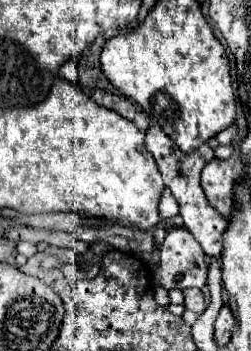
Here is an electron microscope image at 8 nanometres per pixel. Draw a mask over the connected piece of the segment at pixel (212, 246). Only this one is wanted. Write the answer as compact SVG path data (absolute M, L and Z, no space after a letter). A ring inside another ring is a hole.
M153 122L147 130L147 138L145 138L145 146L147 150L153 154L155 162L157 162L157 168L163 176L163 182L165 186L173 192L175 200L179 202L179 208L181 208L181 216L185 220L185 228L195 236L195 240L201 244L203 252L211 258L221 258L221 252L223 252L223 234L229 226L229 220L225 220L205 198L203 190L201 190L201 184L199 184L199 176L201 176L201 170L203 166L213 158L213 148L209 142L205 142L199 150L195 150L195 154L183 154L175 142L171 142L171 138L161 130L161 126L157 122Z

